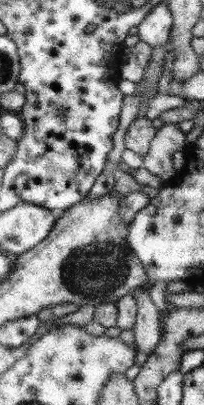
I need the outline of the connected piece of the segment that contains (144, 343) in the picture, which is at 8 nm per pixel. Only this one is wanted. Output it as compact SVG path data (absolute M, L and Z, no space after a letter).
M138 287L132 294L137 302L136 320L131 326L133 345L140 354L148 356L161 339L161 316L150 301L148 293Z

